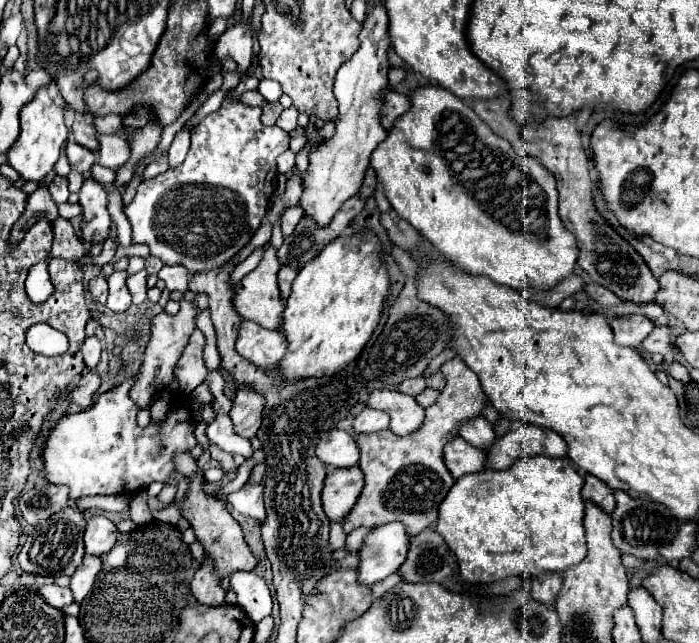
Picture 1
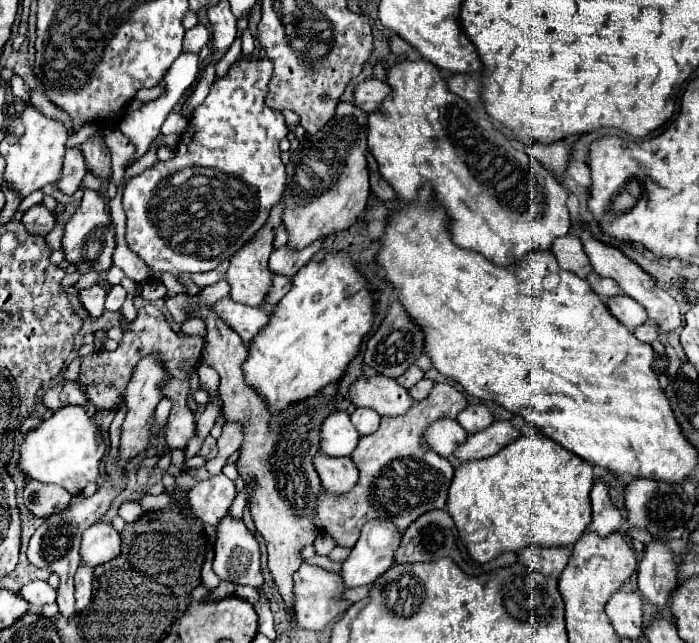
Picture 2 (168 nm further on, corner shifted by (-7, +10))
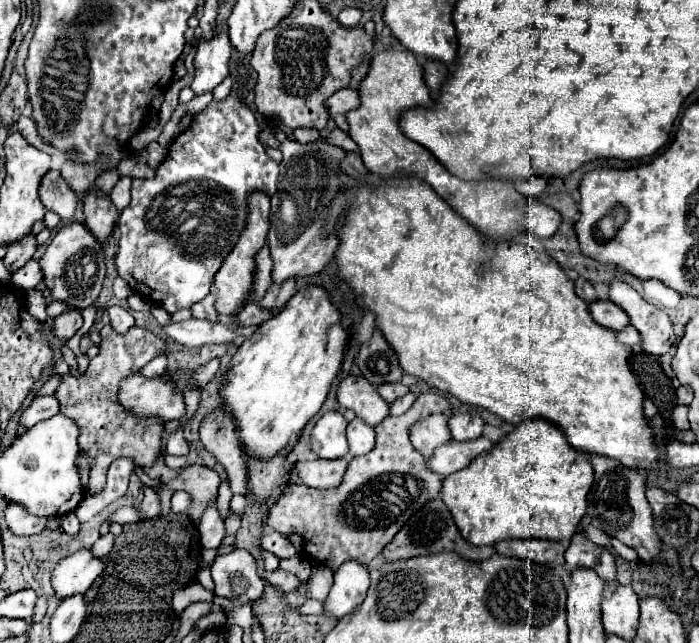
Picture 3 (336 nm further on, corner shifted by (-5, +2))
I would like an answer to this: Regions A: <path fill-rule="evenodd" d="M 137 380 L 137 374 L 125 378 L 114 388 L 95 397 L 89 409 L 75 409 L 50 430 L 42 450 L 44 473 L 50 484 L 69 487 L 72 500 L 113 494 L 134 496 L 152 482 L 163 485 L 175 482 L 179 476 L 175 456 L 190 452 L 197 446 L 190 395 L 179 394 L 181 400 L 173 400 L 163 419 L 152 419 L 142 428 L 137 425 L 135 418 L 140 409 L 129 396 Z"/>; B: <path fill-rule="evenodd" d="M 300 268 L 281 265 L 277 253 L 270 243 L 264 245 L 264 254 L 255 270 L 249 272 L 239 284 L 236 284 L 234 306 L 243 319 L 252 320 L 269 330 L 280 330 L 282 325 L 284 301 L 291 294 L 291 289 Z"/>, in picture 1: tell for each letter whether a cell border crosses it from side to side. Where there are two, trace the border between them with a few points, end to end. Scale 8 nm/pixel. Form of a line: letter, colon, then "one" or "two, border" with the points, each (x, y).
A: one
B: two, border (281, 265), (277, 272), (277, 287), (283, 301)

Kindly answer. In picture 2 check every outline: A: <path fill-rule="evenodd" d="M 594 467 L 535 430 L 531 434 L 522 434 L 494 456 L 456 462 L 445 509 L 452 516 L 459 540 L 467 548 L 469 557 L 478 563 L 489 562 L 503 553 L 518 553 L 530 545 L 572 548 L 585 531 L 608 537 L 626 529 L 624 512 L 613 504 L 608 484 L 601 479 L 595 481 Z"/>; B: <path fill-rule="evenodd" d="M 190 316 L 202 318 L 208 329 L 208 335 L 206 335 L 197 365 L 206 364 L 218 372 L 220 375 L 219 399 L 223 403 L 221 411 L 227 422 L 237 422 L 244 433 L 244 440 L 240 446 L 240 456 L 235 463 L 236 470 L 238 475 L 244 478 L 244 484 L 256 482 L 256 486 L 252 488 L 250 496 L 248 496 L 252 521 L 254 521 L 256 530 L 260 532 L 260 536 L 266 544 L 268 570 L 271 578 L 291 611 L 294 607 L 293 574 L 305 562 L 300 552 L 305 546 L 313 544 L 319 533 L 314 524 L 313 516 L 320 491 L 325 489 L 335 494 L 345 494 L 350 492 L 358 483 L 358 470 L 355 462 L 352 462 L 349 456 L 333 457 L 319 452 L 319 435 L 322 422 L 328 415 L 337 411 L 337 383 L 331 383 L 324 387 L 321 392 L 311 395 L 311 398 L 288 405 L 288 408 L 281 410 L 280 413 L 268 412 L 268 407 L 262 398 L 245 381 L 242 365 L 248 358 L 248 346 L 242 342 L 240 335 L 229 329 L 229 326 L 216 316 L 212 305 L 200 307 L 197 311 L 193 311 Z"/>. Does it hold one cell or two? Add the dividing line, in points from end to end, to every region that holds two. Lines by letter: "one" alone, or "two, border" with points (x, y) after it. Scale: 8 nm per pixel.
A: two, border (595, 481), (589, 494), (590, 521), (587, 530)
B: two, border (318, 450), (312, 462), (323, 488)

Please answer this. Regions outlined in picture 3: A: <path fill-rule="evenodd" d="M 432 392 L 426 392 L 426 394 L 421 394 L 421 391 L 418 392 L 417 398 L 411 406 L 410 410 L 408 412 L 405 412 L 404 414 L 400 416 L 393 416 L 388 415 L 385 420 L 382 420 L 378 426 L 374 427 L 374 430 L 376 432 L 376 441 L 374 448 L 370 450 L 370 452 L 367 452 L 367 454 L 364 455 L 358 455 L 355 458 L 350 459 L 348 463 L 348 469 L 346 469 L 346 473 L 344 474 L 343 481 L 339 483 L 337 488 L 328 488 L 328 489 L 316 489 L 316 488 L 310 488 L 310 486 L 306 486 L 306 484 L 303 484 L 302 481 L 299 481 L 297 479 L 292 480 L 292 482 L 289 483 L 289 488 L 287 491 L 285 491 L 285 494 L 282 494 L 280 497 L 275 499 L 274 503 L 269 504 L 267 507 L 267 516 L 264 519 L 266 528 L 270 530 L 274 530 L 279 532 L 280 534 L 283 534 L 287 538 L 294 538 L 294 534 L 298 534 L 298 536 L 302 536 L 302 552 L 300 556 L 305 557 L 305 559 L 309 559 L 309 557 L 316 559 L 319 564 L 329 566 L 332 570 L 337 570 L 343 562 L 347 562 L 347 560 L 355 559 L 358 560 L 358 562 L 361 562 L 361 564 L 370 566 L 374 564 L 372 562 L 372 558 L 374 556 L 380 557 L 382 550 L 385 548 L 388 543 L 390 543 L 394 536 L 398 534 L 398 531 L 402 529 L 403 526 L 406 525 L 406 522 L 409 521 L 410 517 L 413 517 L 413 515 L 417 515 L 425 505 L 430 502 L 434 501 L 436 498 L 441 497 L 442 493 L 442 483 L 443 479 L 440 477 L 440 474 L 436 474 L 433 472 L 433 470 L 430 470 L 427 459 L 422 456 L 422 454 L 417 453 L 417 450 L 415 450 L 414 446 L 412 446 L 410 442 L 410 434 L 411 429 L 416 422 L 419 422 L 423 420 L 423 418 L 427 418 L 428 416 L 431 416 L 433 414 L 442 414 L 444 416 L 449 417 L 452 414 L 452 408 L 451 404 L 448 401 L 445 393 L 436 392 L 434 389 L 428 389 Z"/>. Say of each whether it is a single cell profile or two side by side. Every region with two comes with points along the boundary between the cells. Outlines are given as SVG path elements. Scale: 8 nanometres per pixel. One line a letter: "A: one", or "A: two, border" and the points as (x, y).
A: one

